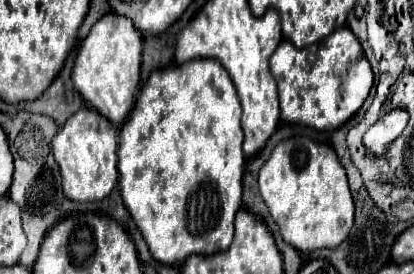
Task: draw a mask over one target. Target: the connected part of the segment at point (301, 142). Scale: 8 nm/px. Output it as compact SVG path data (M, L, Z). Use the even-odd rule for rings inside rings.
M291 137L281 141L271 157L265 161L263 169L259 171L259 191L261 197L271 213L271 217L275 219L281 237L285 243L289 243L291 247L295 247L297 251L309 253L313 249L323 249L323 247L339 247L355 221L355 205L353 205L353 197L347 185L347 175L343 165L339 163L335 151L329 145L323 143L315 143L309 137Z

